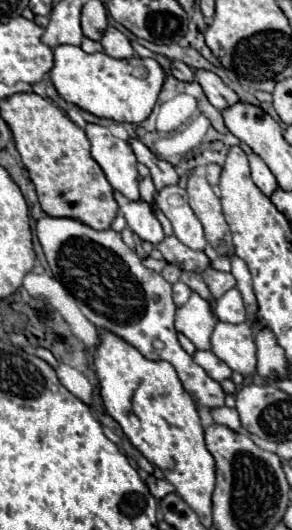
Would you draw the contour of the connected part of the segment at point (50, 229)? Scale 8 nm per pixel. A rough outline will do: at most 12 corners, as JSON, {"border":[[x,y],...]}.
{"border":[[44,215],[52,275],[90,323],[226,393],[178,343],[172,285],[112,229]]}

